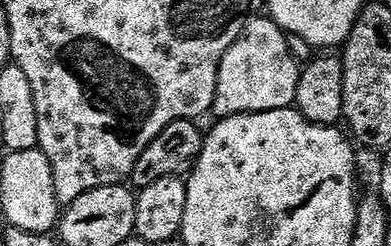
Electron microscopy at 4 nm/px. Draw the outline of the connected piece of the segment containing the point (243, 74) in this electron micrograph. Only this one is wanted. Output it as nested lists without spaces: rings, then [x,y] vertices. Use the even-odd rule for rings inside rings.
[[[253,18],[243,25],[242,33],[234,41],[232,48],[224,52],[218,66],[218,94],[212,107],[215,115],[259,114],[289,110],[295,105],[299,59],[292,53],[287,35],[275,24],[273,18]]]

